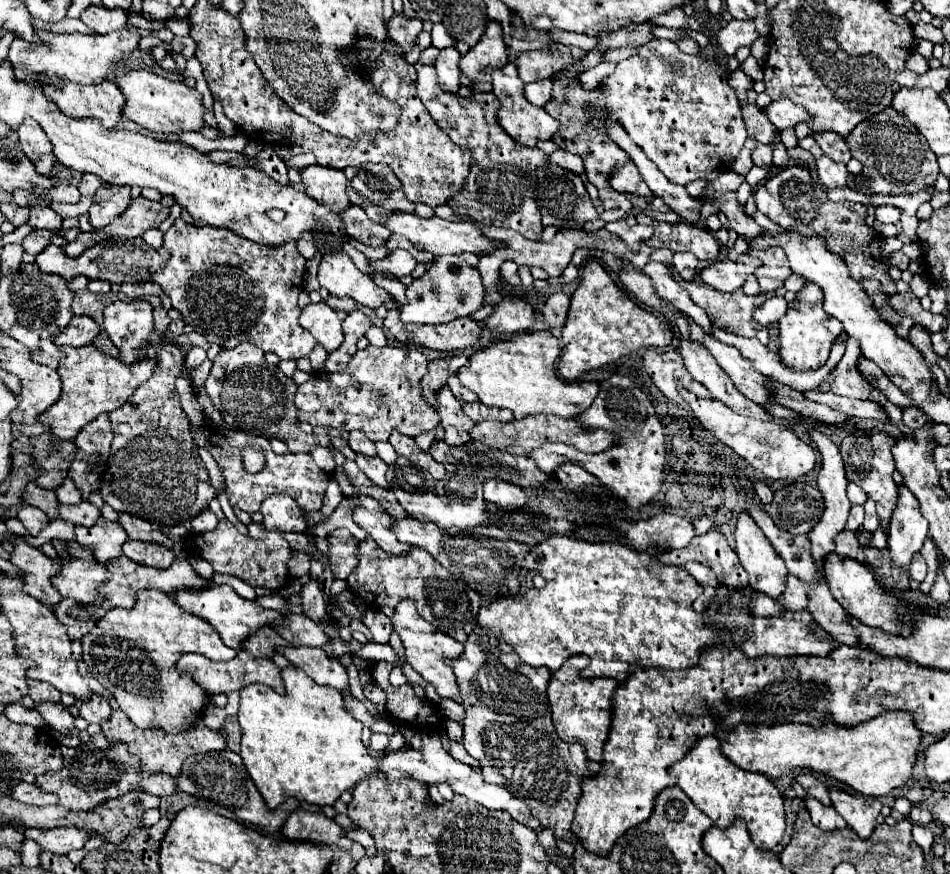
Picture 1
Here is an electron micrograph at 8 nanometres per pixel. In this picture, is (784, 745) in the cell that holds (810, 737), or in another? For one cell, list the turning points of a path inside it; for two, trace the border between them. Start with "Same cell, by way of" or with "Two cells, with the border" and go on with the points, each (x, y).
Same cell, by way of (796, 743)

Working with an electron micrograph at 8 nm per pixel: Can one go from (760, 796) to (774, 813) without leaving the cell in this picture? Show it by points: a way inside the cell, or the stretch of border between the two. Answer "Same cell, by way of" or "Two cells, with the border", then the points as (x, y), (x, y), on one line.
Same cell, by way of (761, 812)

